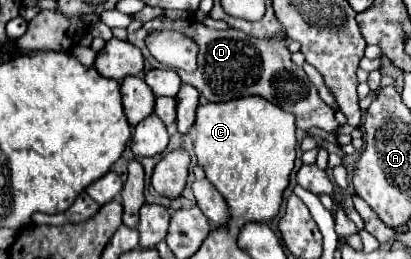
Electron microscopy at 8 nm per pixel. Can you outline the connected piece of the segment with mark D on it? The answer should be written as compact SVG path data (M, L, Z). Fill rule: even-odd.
M158 16L158 18L144 22L142 28L128 34L127 37L131 44L142 50L143 57L154 68L160 68L160 64L146 50L145 38L152 30L166 30L166 28L174 28L174 30L184 32L186 36L194 38L196 44L200 46L198 74L190 74L190 78L186 74L182 74L182 80L190 82L194 88L198 88L206 100L226 102L226 100L234 100L240 96L252 96L252 94L264 96L266 100L274 102L282 110L292 112L296 116L296 126L300 130L322 128L328 134L338 134L340 124L334 118L334 110L320 100L316 88L310 84L304 70L298 68L298 72L296 72L296 66L292 64L290 52L286 48L288 38L280 40L280 42L278 40L254 40L252 36L248 36L240 30L212 30L192 18L170 20L166 16Z

